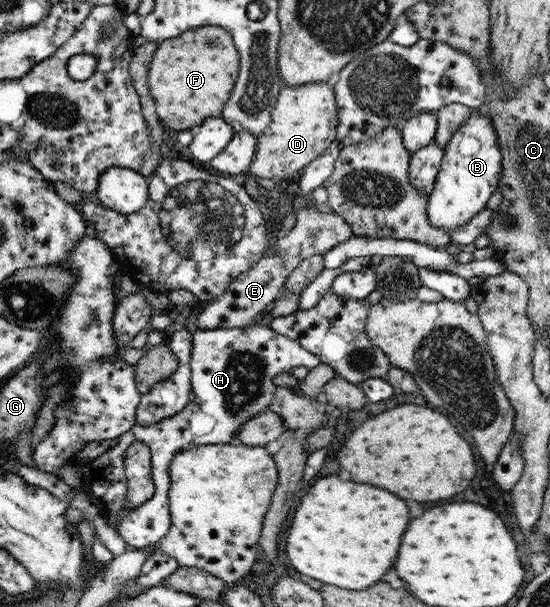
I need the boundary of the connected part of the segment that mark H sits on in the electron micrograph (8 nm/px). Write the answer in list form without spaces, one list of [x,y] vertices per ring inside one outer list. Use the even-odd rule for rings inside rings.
[[[258,323],[245,327],[217,328],[192,331],[190,352],[192,395],[188,404],[174,416],[150,426],[135,426],[118,438],[118,444],[89,461],[94,477],[88,486],[95,489],[96,505],[103,514],[121,512],[115,516],[116,531],[124,539],[127,548],[144,549],[161,543],[172,525],[168,490],[170,490],[170,462],[174,455],[188,448],[208,444],[236,443],[236,434],[254,416],[268,411],[274,400],[276,386],[274,376],[294,367],[312,369],[321,360],[298,341],[274,332],[268,325]],[[142,442],[150,447],[150,474],[154,494],[139,508],[128,511],[124,507],[128,495],[128,478],[125,474],[125,458],[130,446]]]

